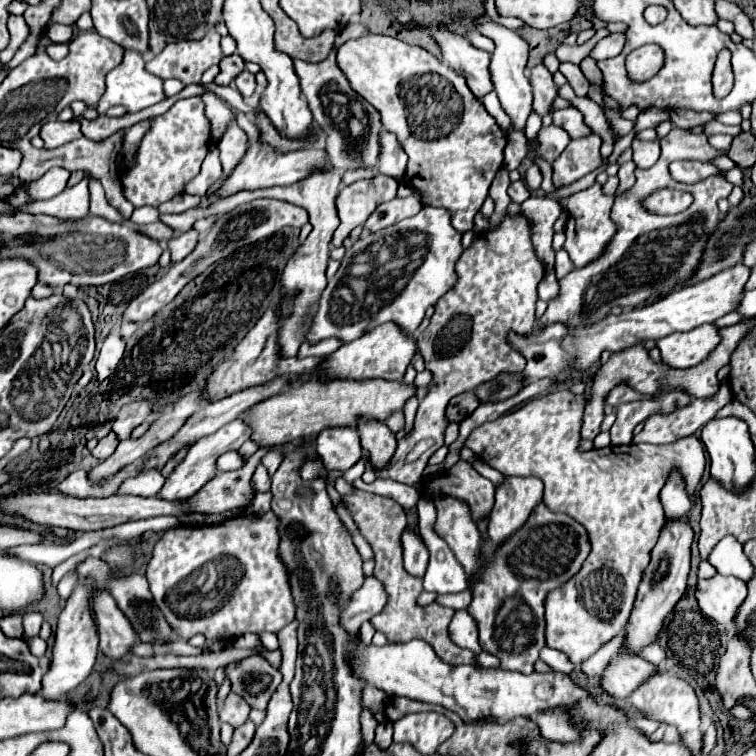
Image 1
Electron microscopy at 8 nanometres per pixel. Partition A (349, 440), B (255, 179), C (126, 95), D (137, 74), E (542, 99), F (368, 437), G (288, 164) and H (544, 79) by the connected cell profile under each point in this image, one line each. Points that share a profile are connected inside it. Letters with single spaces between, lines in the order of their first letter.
A
B G
C D
E H
F

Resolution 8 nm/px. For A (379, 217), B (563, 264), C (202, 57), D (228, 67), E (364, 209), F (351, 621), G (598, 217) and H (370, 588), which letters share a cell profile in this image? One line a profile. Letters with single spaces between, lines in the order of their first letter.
A
B
C
D
E
F H
G

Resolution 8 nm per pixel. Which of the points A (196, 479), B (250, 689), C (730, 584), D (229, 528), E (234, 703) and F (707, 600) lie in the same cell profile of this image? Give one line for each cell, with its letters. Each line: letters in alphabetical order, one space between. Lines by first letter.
A
B
C F
D
E

